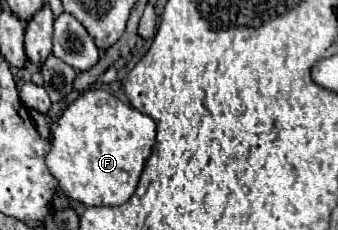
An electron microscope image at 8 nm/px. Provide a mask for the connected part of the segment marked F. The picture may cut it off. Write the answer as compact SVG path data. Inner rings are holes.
M86 90L56 122L46 166L72 200L84 206L120 206L134 194L154 142L156 124L150 116L106 90Z

